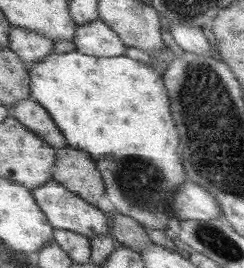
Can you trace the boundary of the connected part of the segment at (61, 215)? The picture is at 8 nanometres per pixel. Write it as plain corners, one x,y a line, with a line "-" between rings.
54,178
32,193
55,230
78,232
89,240
95,235
112,236
108,216

